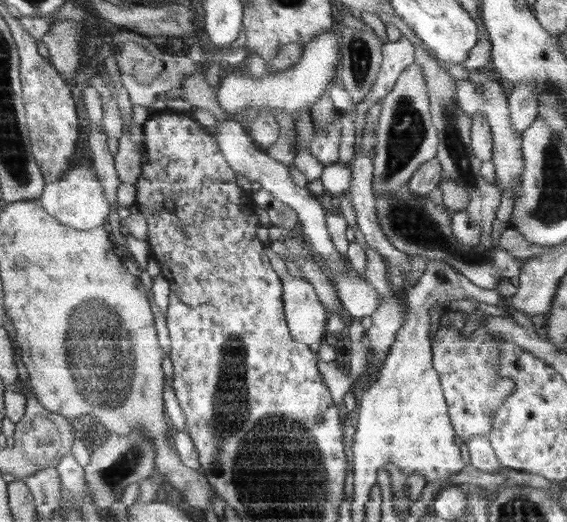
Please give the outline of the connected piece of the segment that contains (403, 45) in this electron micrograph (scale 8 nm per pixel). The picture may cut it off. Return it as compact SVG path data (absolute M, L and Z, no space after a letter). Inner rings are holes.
M401 36L397 41L385 43L382 53L384 59L377 82L366 99L356 107L355 125L359 132L365 128L366 112L382 101L393 90L401 73L416 62L414 44L406 36Z

